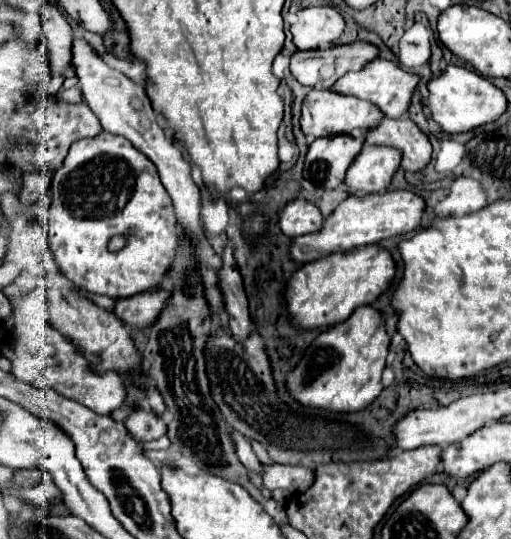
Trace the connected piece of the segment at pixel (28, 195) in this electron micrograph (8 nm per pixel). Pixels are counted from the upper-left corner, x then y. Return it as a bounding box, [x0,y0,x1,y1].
[20,170,52,204]

